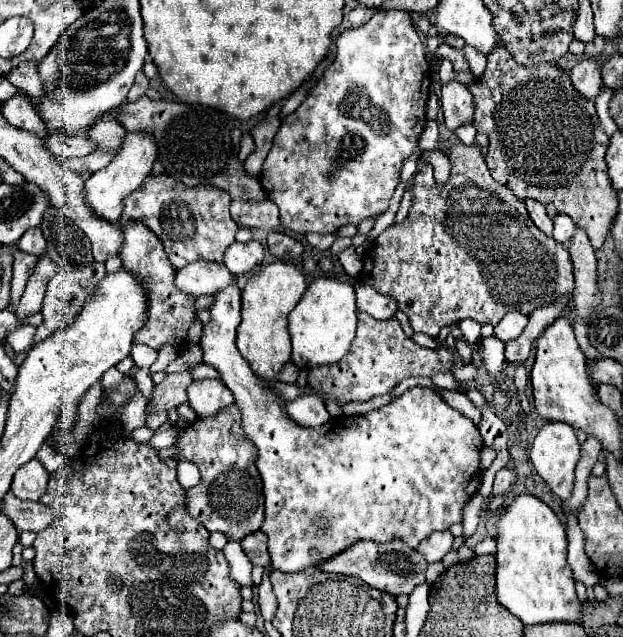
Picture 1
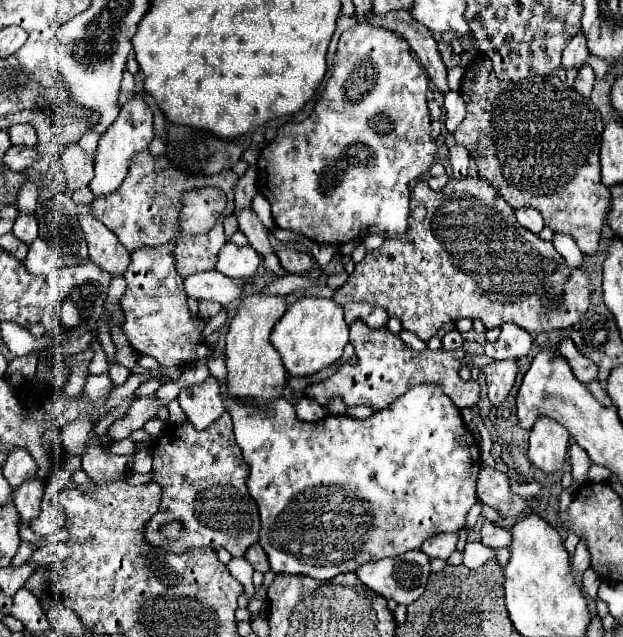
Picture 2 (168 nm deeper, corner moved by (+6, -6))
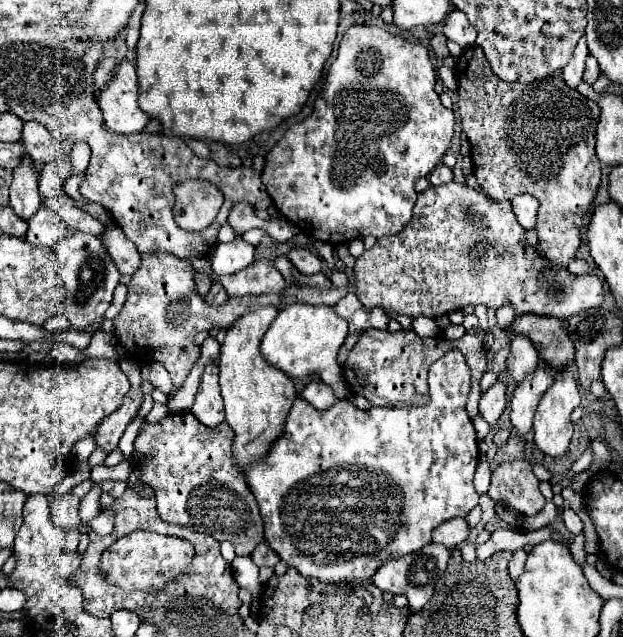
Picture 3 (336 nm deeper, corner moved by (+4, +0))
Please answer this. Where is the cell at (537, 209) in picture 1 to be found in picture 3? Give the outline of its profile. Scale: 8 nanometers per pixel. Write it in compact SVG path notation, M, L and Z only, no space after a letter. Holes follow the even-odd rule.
M517 195L513 201L513 213L517 215L517 221L525 227L525 229L535 229L537 225L537 211L539 211L539 201L531 195Z

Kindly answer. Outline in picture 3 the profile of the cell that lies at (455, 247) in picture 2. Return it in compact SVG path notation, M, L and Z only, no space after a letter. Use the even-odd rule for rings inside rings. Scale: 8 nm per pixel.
M451 181L447 185L431 185L423 193L413 207L411 223L399 235L387 235L377 239L375 247L363 251L363 255L355 263L355 279L341 289L319 289L319 287L287 287L283 295L287 295L287 303L329 303L335 305L349 291L355 291L359 301L365 307L383 307L385 311L407 315L411 319L425 315L429 319L437 319L441 315L463 311L469 305L485 305L491 309L499 309L507 303L513 305L515 315L541 315L541 317L557 317L567 321L581 311L599 307L603 301L603 281L593 275L573 275L565 267L557 269L545 259L533 245L525 241L525 229L515 219L511 211L511 201L495 201L469 187L465 183Z

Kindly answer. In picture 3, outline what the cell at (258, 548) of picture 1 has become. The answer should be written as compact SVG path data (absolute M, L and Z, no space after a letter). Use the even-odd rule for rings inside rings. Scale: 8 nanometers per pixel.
M263 541L255 547L255 551L251 553L251 559L255 561L257 567L273 567L279 561L279 555L275 555L275 551L271 551L271 547Z

